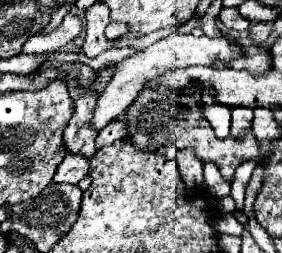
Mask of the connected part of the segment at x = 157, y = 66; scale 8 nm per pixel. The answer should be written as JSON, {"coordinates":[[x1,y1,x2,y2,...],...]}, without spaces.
{"coordinates":[[170,34,168,38,162,38,158,42,154,42,152,46,116,62,112,66,112,80,108,80,104,92,98,94,98,102,96,102,96,108,94,108,94,116,92,116,92,122,90,126,94,130,102,130,104,126,108,126,110,122,118,120,124,110,132,104,132,100,138,96,138,92,144,88,144,84,156,76,162,76,164,72,170,72,170,70,176,70,176,68,188,68,188,66,212,66,214,62,230,62,230,60,236,60,236,58,242,58,244,56,244,50,240,44,236,42,230,42,226,34,218,34,214,38,210,36,192,36,192,34]]}

